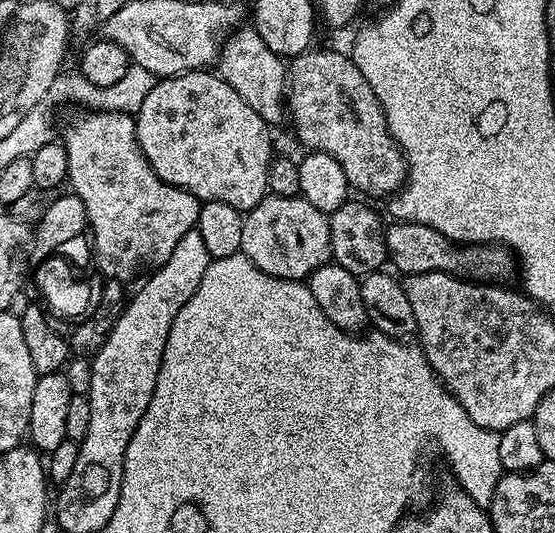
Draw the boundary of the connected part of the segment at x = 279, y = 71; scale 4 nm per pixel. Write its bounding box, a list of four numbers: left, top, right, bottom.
[215,28,287,124]

